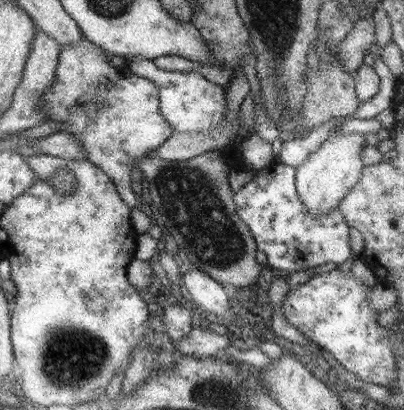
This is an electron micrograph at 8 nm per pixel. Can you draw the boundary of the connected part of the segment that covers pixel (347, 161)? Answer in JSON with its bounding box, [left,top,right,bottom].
[295,130,366,216]

